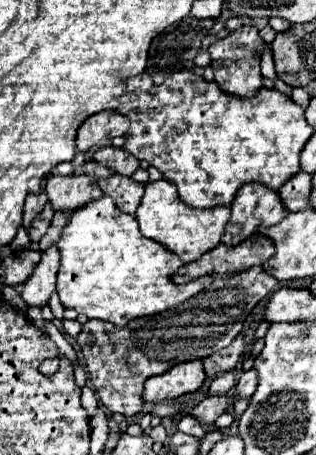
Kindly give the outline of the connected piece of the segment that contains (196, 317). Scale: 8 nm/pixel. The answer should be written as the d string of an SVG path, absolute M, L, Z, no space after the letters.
M252 267L226 279L214 279L206 291L178 307L136 319L136 327L126 325L120 329L108 321L88 319L82 325L76 341L86 359L86 369L98 399L110 413L122 413L126 417L138 415L144 405L142 385L148 377L160 375L176 363L204 359L228 347L232 339L242 331L242 325L254 305L276 287L278 281L272 279L264 267Z

